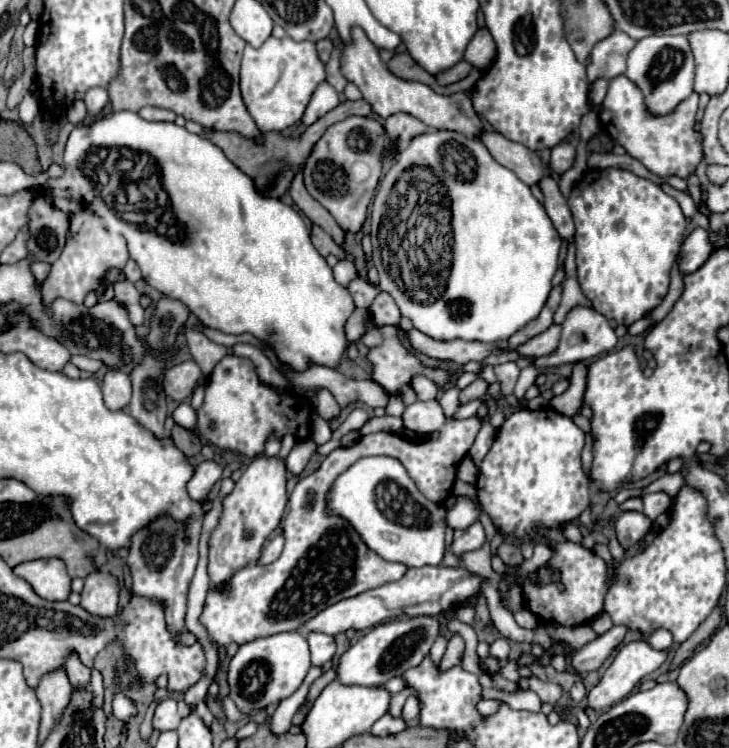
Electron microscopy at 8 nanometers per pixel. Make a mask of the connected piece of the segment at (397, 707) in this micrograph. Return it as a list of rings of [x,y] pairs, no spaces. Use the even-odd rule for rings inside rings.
[[[401,691],[401,693],[391,695],[391,701],[389,701],[389,713],[395,715],[395,717],[401,717],[401,709],[403,709],[405,699],[407,699],[407,691]]]

